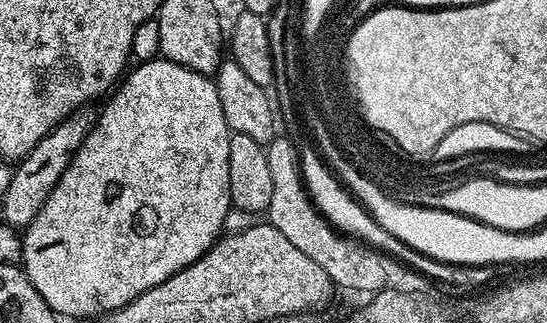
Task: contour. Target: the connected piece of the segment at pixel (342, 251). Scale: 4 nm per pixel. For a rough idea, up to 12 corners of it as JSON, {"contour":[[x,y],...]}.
{"contour":[[298,144],[265,148],[269,224],[332,286],[388,288],[388,258],[340,232],[303,185]]}

